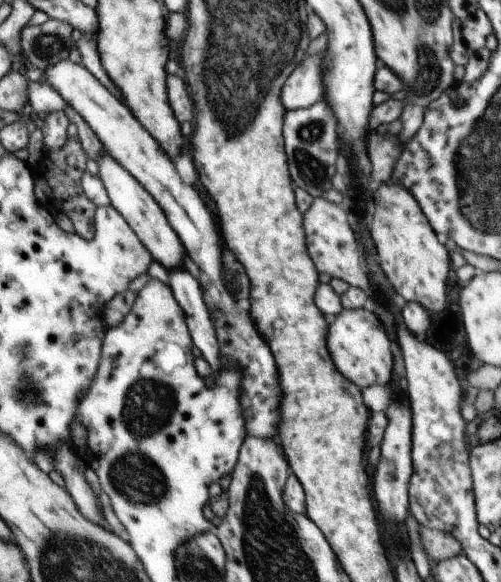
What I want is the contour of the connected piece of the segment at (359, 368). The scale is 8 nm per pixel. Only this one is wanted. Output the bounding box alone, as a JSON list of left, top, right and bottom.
[326,309,393,388]

